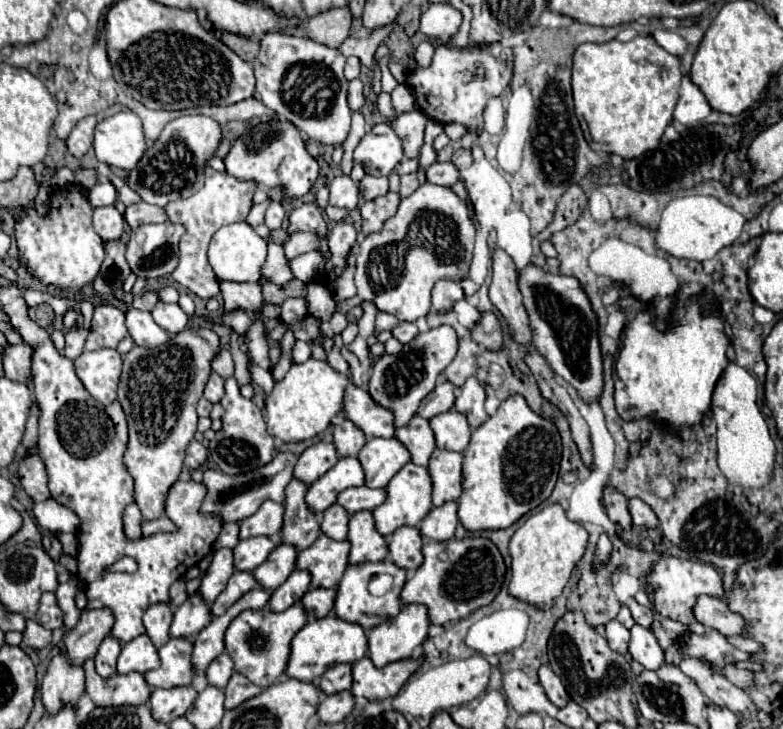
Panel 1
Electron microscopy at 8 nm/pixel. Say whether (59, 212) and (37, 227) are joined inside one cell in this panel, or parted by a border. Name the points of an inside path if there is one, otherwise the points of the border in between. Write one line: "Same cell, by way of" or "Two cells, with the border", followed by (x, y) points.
Same cell, by way of (51, 224)

